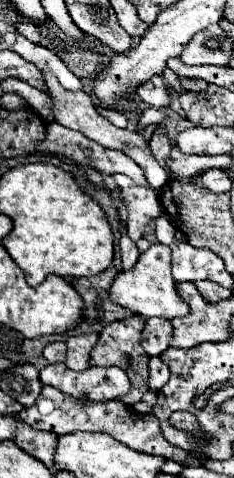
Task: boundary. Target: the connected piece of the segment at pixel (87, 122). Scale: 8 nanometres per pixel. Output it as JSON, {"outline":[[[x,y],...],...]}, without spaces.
{"outline":[[[43,73],[43,81],[45,81],[45,89],[47,89],[47,95],[51,97],[53,101],[53,117],[55,117],[55,123],[61,123],[63,127],[69,127],[73,131],[79,131],[83,133],[85,137],[97,141],[99,145],[107,147],[107,149],[121,149],[125,145],[133,145],[133,147],[147,147],[147,141],[135,133],[135,131],[127,131],[127,129],[119,129],[115,127],[113,123],[109,123],[105,117],[101,117],[95,109],[95,103],[93,103],[93,97],[87,95],[85,91],[67,91],[61,87],[61,83],[53,77],[53,75],[45,75]]]}

